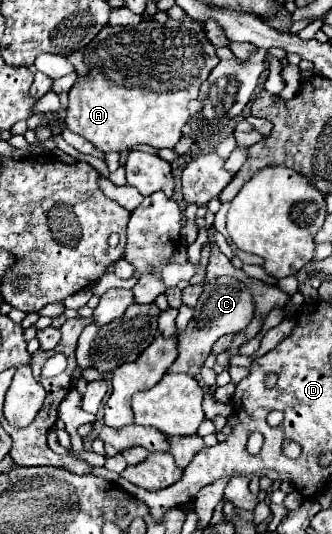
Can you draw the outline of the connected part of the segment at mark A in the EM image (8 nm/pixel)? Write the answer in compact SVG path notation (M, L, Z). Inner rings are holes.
M192 18L182 22L168 20L156 28L124 28L106 26L90 42L84 54L84 62L90 66L86 78L78 78L68 92L66 126L70 132L84 136L102 152L122 152L136 144L148 144L152 148L174 148L180 140L180 130L188 122L188 102L198 96L200 84L208 78L210 70L220 62L216 48L206 38L204 26Z

